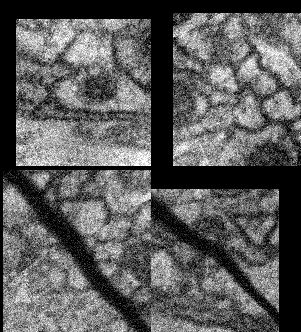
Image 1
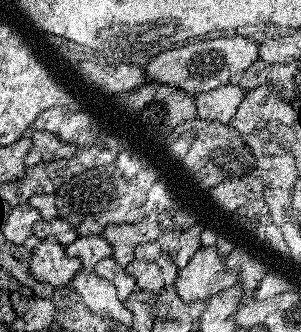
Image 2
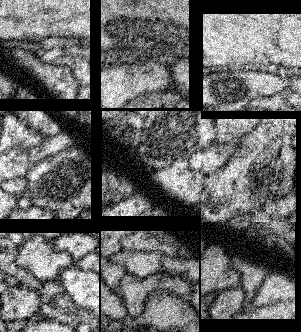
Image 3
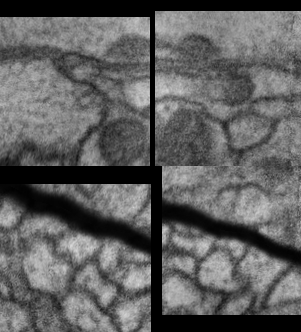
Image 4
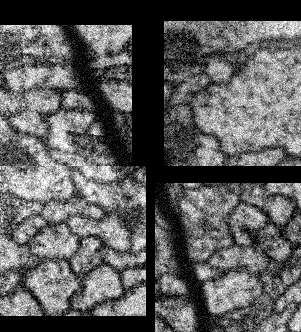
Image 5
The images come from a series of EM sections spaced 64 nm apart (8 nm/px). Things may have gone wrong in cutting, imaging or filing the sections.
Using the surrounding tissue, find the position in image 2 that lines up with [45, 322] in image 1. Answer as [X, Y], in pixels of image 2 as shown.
[254, 144]

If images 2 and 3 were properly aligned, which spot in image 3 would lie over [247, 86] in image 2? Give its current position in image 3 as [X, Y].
[272, 106]

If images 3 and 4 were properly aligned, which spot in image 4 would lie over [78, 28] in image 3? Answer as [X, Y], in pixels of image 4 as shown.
[95, 51]

